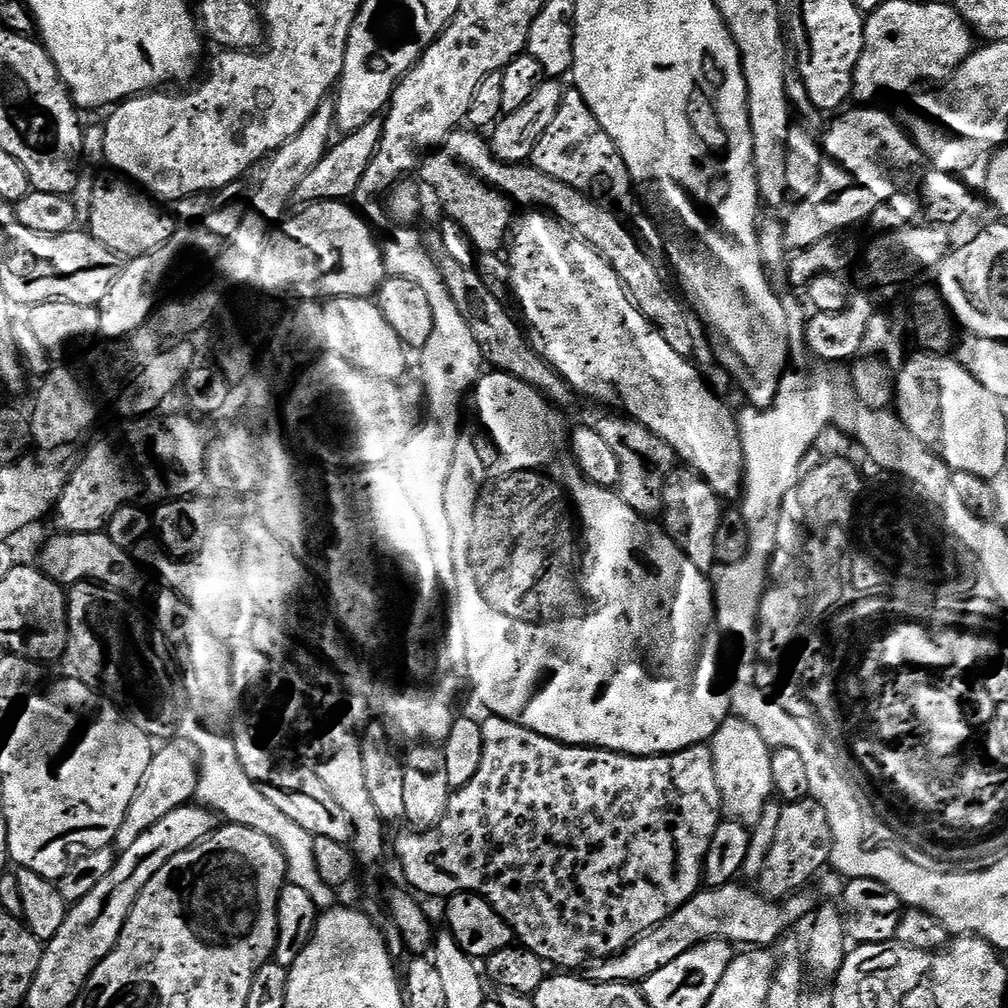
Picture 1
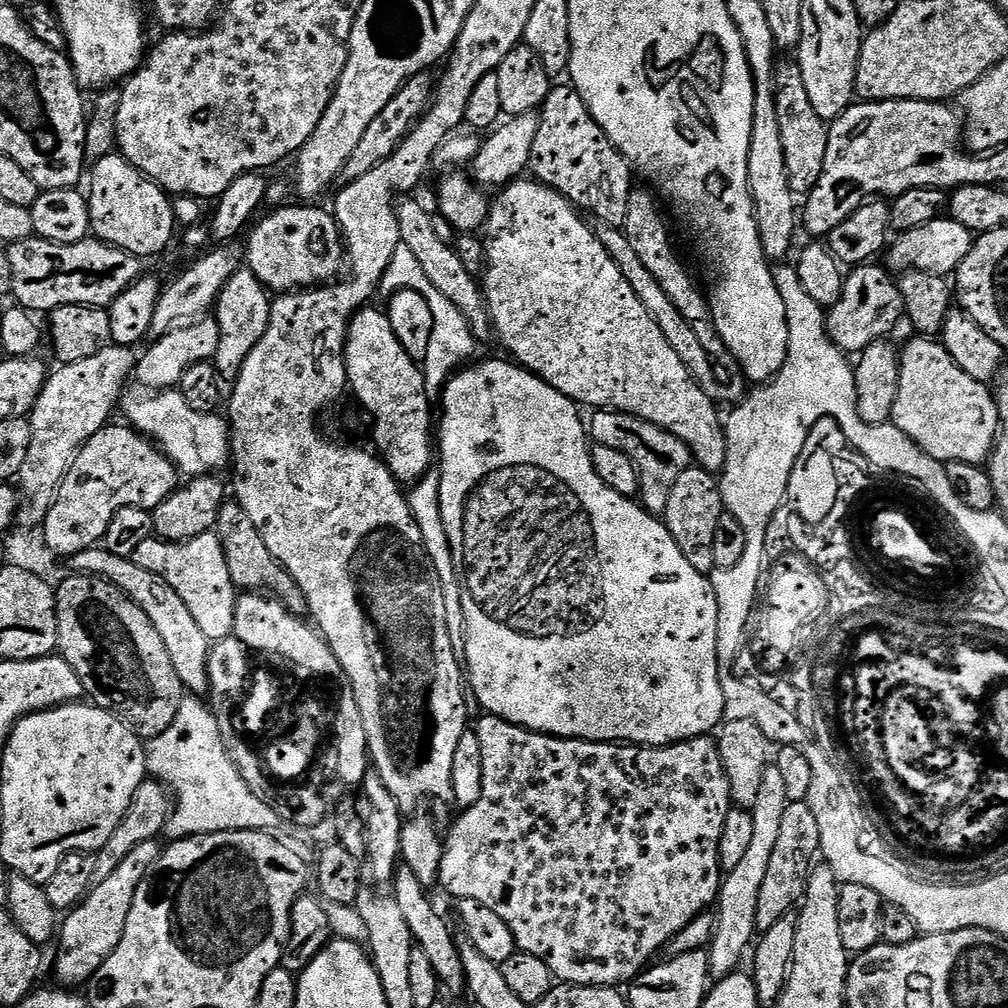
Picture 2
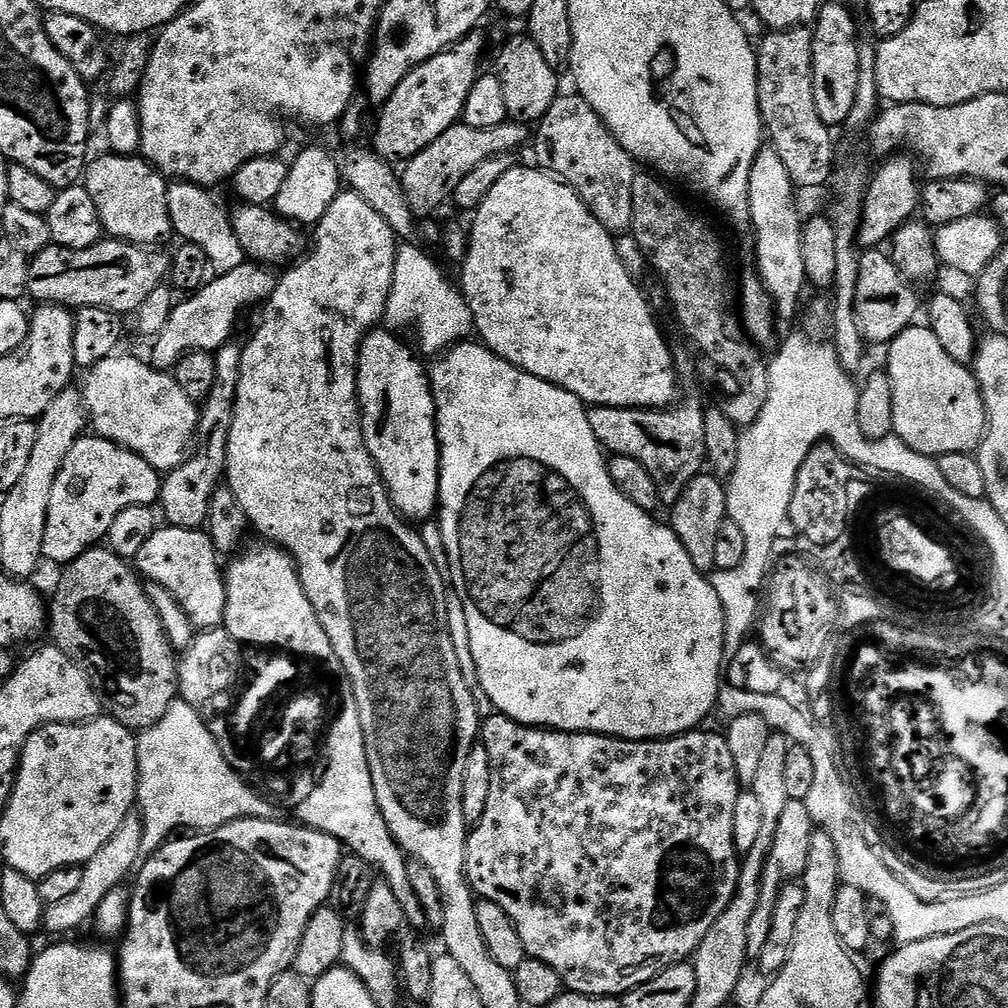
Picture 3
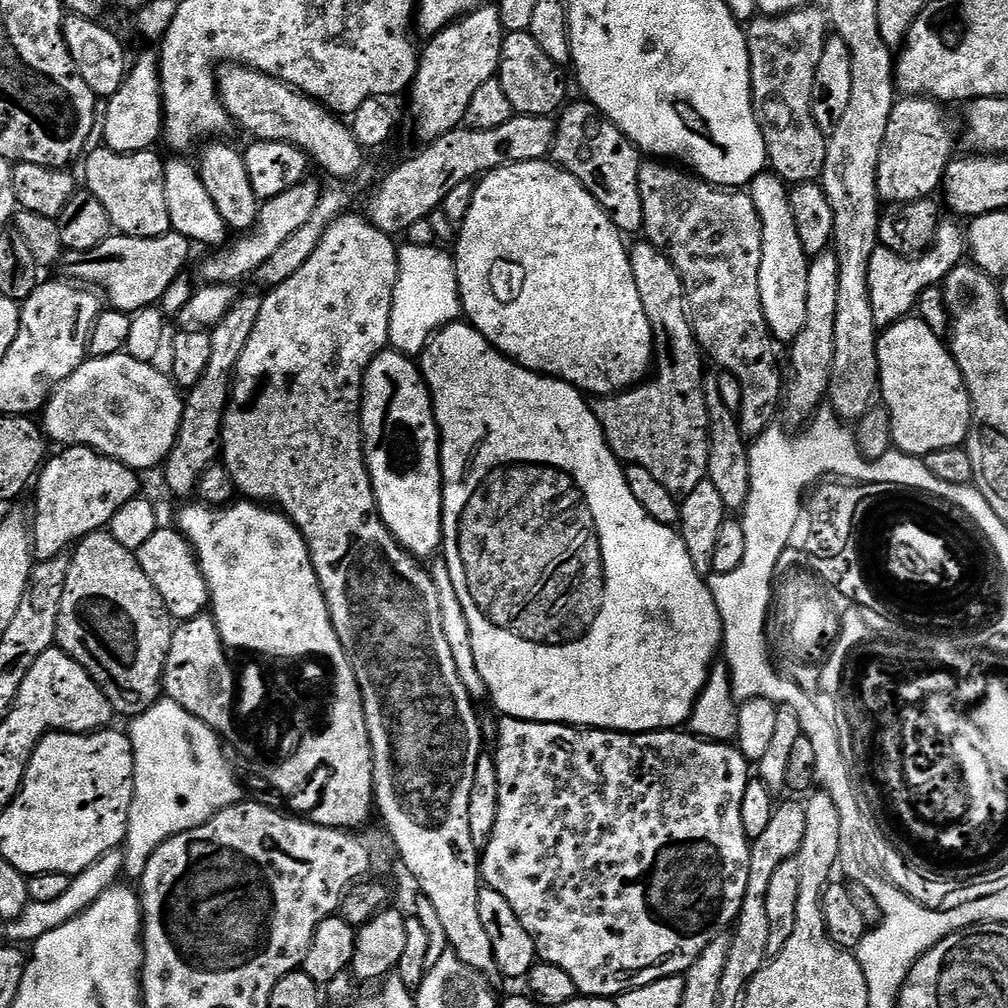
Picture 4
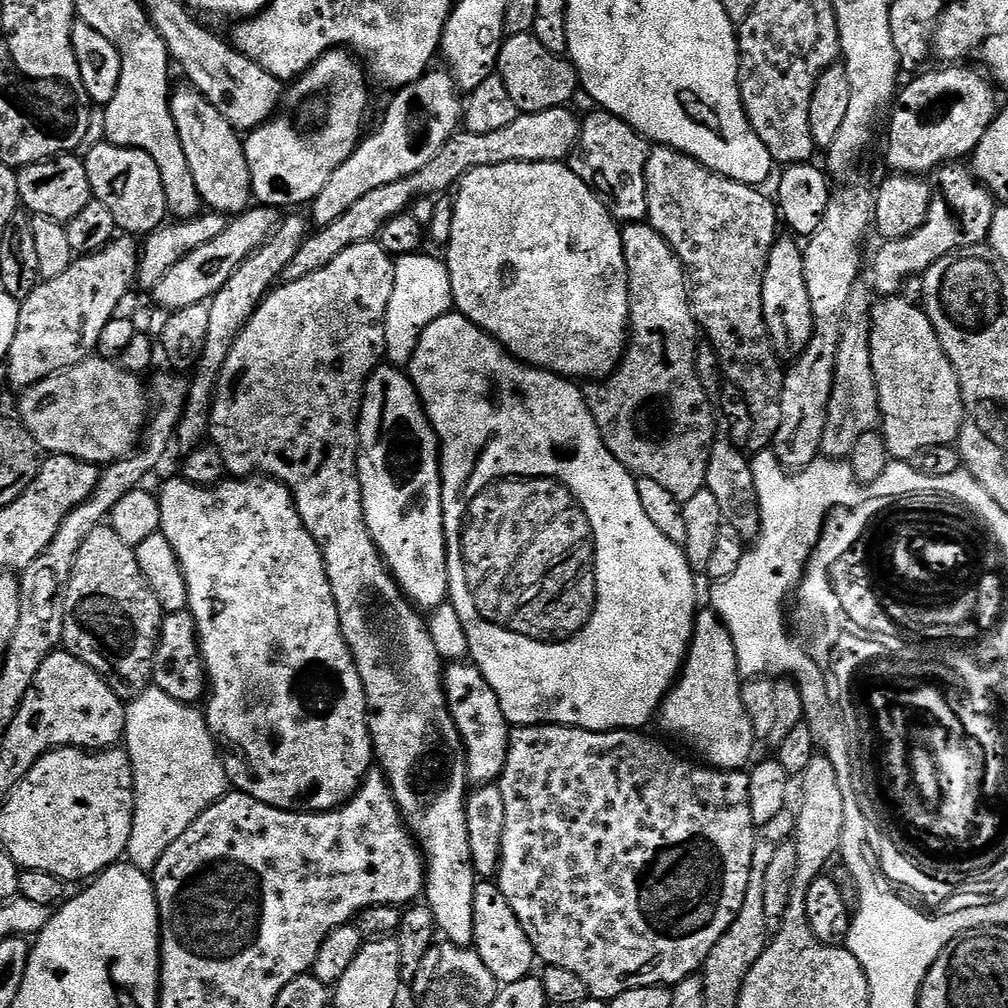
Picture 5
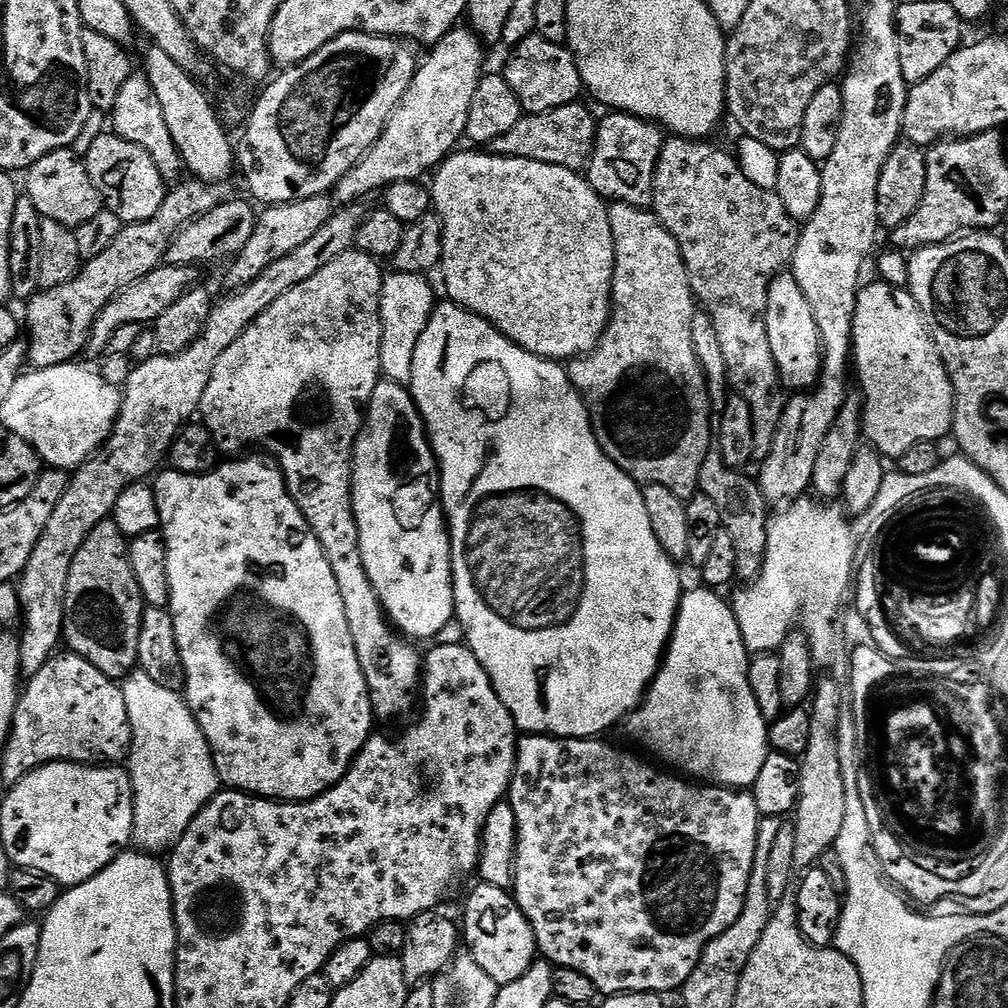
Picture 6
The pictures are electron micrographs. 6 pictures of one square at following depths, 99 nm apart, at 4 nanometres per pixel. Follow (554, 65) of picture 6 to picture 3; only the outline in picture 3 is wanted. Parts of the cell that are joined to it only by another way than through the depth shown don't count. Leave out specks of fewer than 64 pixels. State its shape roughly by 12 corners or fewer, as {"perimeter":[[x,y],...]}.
{"perimeter":[[526,34],[496,56],[509,120],[535,125],[561,95],[557,69]]}

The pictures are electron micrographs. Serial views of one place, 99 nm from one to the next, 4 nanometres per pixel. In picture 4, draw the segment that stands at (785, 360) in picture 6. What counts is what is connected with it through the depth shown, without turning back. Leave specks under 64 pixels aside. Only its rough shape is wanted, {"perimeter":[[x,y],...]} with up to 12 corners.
{"perimeter":[[760,172],[750,195],[762,222],[768,331],[784,346],[806,326],[806,274],[789,185]]}

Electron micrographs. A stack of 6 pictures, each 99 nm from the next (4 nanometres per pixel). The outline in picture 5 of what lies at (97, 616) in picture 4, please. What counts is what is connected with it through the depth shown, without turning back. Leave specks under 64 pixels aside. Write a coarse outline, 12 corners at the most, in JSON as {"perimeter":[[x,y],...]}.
{"perimeter":[[97,526],[62,641],[121,700],[152,684],[165,615],[134,549]]}

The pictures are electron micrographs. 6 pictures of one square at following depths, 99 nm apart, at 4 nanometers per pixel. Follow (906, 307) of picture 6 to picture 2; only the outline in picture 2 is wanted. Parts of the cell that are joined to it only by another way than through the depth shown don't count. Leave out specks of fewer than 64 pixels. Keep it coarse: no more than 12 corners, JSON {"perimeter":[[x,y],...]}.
{"perimeter":[[943,343],[902,348],[891,423],[935,460],[983,465],[1000,415]]}

